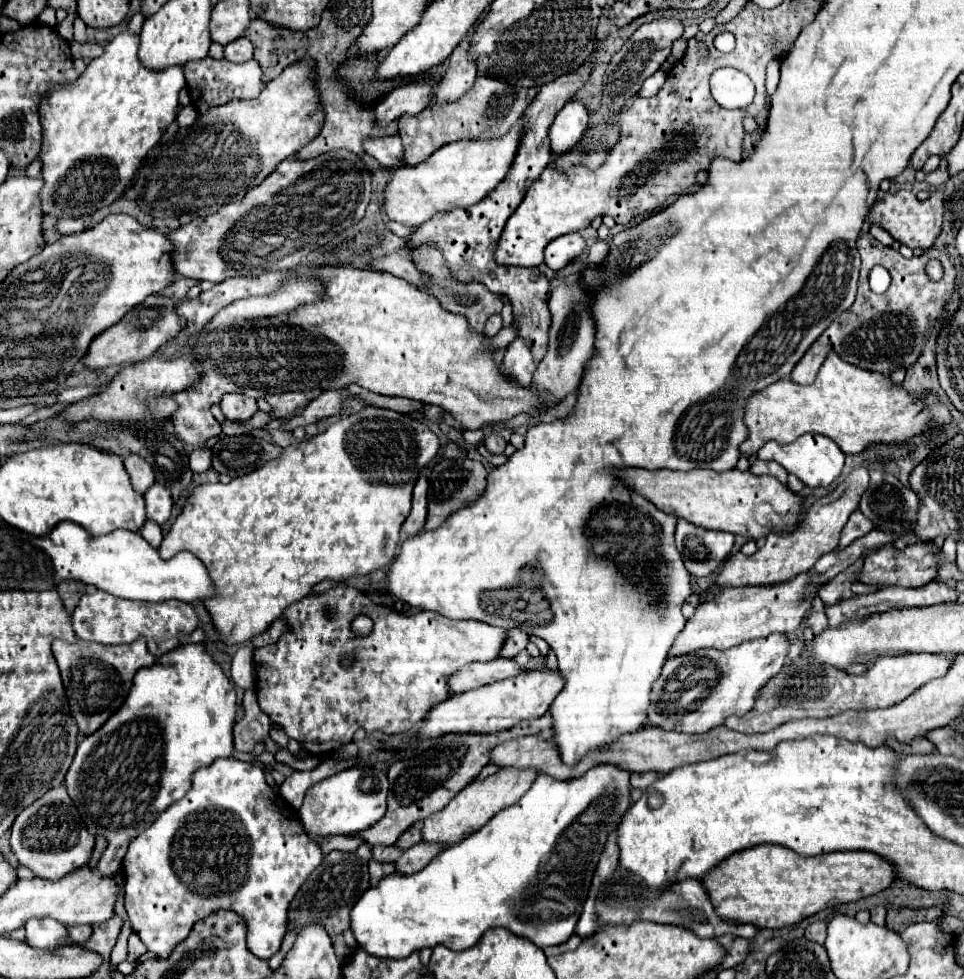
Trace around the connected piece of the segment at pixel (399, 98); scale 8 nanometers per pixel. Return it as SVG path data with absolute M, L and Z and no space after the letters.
M408 83L402 87L396 87L382 103L376 105L376 125L388 127L392 121L396 121L400 115L418 115L428 105L428 95L432 95L432 87L428 83Z

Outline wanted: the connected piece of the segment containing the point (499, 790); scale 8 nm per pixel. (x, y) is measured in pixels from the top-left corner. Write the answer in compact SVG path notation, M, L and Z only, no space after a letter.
M504 769L498 771L482 781L472 781L466 785L442 811L432 813L424 819L422 827L422 841L436 843L442 847L452 847L460 841L464 841L468 835L478 831L492 819L498 811L512 807L512 803L518 803L520 797L530 789L532 781L536 779L536 771L516 771L516 769Z

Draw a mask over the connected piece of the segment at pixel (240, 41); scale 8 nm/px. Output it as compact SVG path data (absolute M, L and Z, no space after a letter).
M238 37L224 47L224 57L228 57L234 63L244 63L252 59L252 51L254 51L252 43L246 37Z

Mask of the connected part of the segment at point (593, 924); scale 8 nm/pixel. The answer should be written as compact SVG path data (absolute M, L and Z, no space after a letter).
M590 897L584 905L584 911L580 915L580 921L576 925L576 935L586 939L592 937L600 929L600 921L596 917L596 897Z

